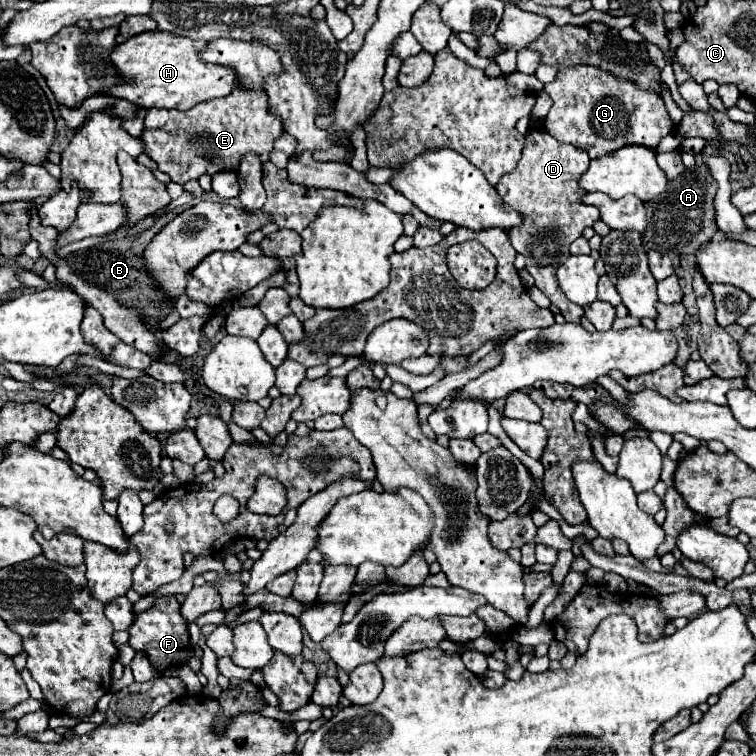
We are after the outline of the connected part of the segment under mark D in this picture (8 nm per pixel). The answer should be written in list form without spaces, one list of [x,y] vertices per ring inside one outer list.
[[[533,127],[525,135],[523,157],[517,169],[511,175],[505,175],[495,185],[501,199],[523,217],[523,223],[519,227],[509,229],[511,245],[517,253],[529,259],[525,269],[533,275],[535,285],[551,299],[551,303],[561,309],[569,323],[579,323],[583,309],[563,295],[555,273],[559,269],[559,263],[565,263],[565,259],[569,257],[569,245],[577,237],[581,237],[585,227],[591,227],[599,219],[597,207],[581,203],[581,195],[585,195],[585,191],[579,187],[579,177],[587,171],[587,167],[587,151],[573,145],[563,145],[547,131]]]

